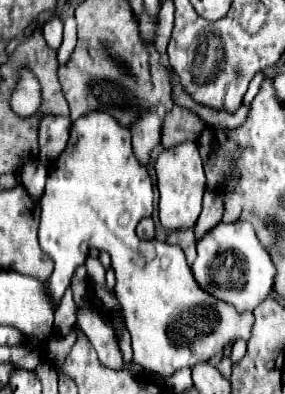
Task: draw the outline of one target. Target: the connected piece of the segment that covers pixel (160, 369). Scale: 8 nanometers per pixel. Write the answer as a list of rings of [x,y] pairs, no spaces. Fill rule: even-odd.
[[[92,111],[72,123],[70,141],[54,163],[54,167],[50,169],[46,191],[40,199],[40,247],[54,261],[54,273],[50,275],[46,285],[54,307],[58,307],[66,287],[70,285],[74,269],[85,262],[90,249],[97,248],[108,252],[116,279],[114,293],[122,305],[126,329],[132,337],[134,363],[162,377],[170,377],[178,369],[194,367],[198,361],[208,361],[212,355],[220,353],[228,341],[248,341],[254,315],[238,313],[232,305],[222,303],[202,291],[194,281],[186,257],[178,245],[172,247],[162,241],[150,241],[150,255],[142,253],[142,241],[136,237],[134,229],[140,219],[152,215],[154,189],[146,167],[132,153],[130,141],[130,129],[120,127],[120,123],[116,123],[116,119],[112,119],[112,115],[104,111]]]

